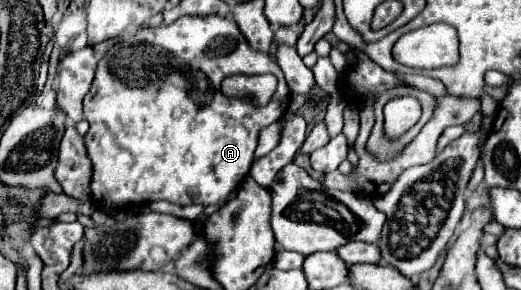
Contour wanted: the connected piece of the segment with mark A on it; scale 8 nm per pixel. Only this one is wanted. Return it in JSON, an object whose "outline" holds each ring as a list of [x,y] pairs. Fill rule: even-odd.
{"outline":[[[181,16],[179,20],[175,20],[173,24],[165,26],[157,26],[157,28],[143,28],[137,34],[133,34],[131,38],[115,44],[107,56],[99,62],[97,72],[95,72],[95,80],[91,84],[89,94],[85,96],[85,118],[89,122],[89,132],[85,136],[87,140],[87,152],[89,158],[93,162],[93,180],[91,180],[91,192],[93,192],[93,200],[97,202],[97,206],[105,206],[105,208],[127,208],[133,204],[145,204],[145,202],[155,202],[155,200],[167,200],[167,202],[175,202],[175,204],[223,204],[229,196],[229,192],[233,188],[239,188],[239,184],[243,182],[243,178],[249,174],[249,168],[253,164],[253,152],[257,148],[257,138],[261,128],[277,122],[289,106],[289,88],[285,84],[283,72],[277,68],[277,64],[271,60],[269,54],[259,52],[255,48],[251,48],[247,44],[247,40],[243,38],[243,34],[239,32],[237,24],[233,18],[221,18],[221,16]],[[177,72],[185,78],[185,90],[181,90],[181,86],[167,86],[167,78]],[[263,74],[273,74],[277,78],[277,92],[273,94],[273,100],[265,106],[265,108],[257,108],[251,106],[249,100],[237,100],[237,98],[225,98],[221,94],[221,80],[225,76],[245,75],[255,76]]]}

